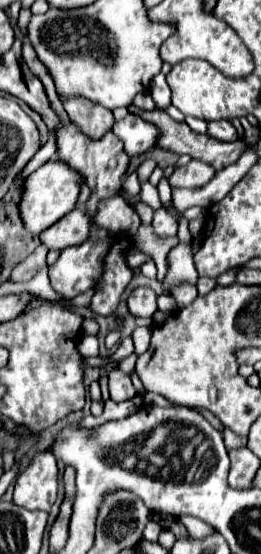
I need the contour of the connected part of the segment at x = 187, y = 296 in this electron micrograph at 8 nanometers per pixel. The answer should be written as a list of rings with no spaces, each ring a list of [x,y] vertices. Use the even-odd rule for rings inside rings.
[[[180,284],[180,286],[172,288],[172,296],[176,298],[178,308],[184,308],[184,306],[188,306],[188,304],[192,304],[196,300],[198,292],[196,292],[196,288],[192,284]]]

